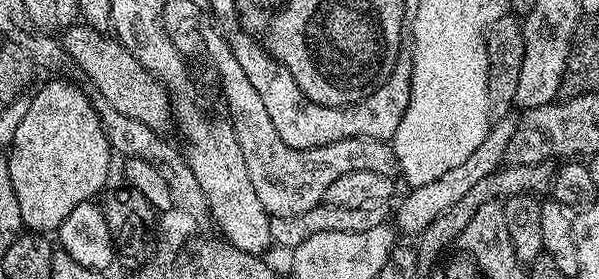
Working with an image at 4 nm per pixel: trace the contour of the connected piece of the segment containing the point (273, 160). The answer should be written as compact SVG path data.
M222 32L206 34L205 57L215 64L223 97L227 100L226 116L237 135L237 143L241 143L241 155L245 155L245 167L249 167L253 191L257 191L257 199L261 199L271 217L301 215L301 211L309 211L309 207L324 204L323 196L325 191L329 191L329 183L333 183L333 179L341 179L341 175L349 175L349 171L373 171L386 177L396 172L394 148L388 142L372 137L341 139L316 149L289 147L281 135L277 135L277 127L273 127L273 119L269 119L269 111L265 111L261 95L257 95L245 71L241 71L233 56L233 47L229 47Z

